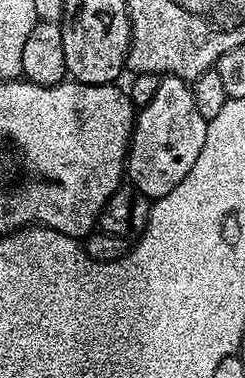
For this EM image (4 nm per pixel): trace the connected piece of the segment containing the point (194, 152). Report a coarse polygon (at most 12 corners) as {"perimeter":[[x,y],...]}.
{"perimeter":[[161,76],[139,106],[132,188],[170,195],[202,152],[208,122],[189,82]]}

